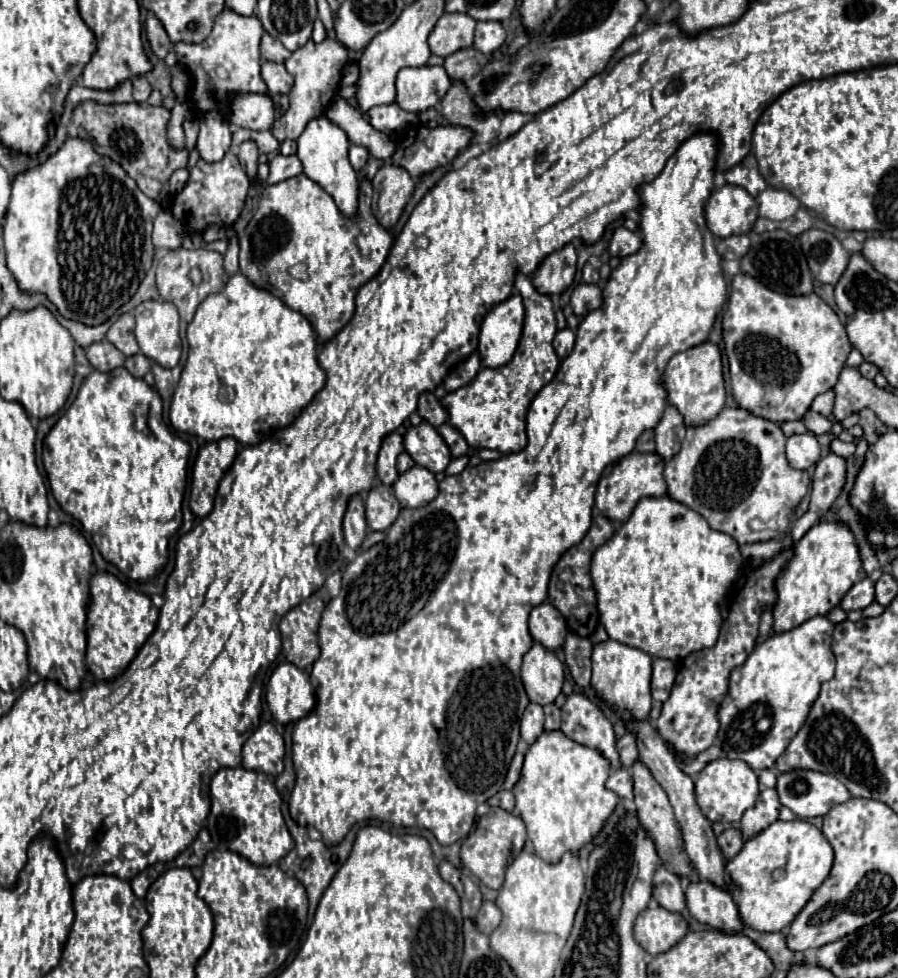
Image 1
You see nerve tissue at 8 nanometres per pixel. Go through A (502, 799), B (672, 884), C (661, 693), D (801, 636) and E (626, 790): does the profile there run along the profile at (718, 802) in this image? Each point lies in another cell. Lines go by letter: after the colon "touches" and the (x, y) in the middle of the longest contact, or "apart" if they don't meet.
A: apart
B: apart
C: apart
D: touches (741, 760)
E: apart

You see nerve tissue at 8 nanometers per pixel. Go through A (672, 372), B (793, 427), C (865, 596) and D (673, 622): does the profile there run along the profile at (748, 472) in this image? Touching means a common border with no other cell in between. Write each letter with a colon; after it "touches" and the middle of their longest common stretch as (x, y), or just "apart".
A: touches (708, 421)
B: touches (782, 431)
C: apart
D: touches (704, 519)

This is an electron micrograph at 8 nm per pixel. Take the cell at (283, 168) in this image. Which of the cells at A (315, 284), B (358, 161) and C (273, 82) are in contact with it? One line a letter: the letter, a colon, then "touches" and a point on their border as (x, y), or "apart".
A: touches (284, 180)
B: apart
C: apart

